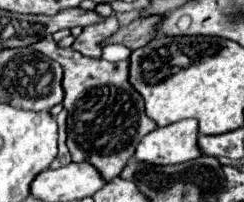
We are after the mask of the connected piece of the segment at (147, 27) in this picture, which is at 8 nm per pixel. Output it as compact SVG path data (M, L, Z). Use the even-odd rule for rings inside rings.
M146 16L146 18L138 18L128 26L122 26L110 40L106 40L104 44L124 44L130 50L142 48L148 40L152 40L152 32L156 30L156 24L160 22L160 16Z

